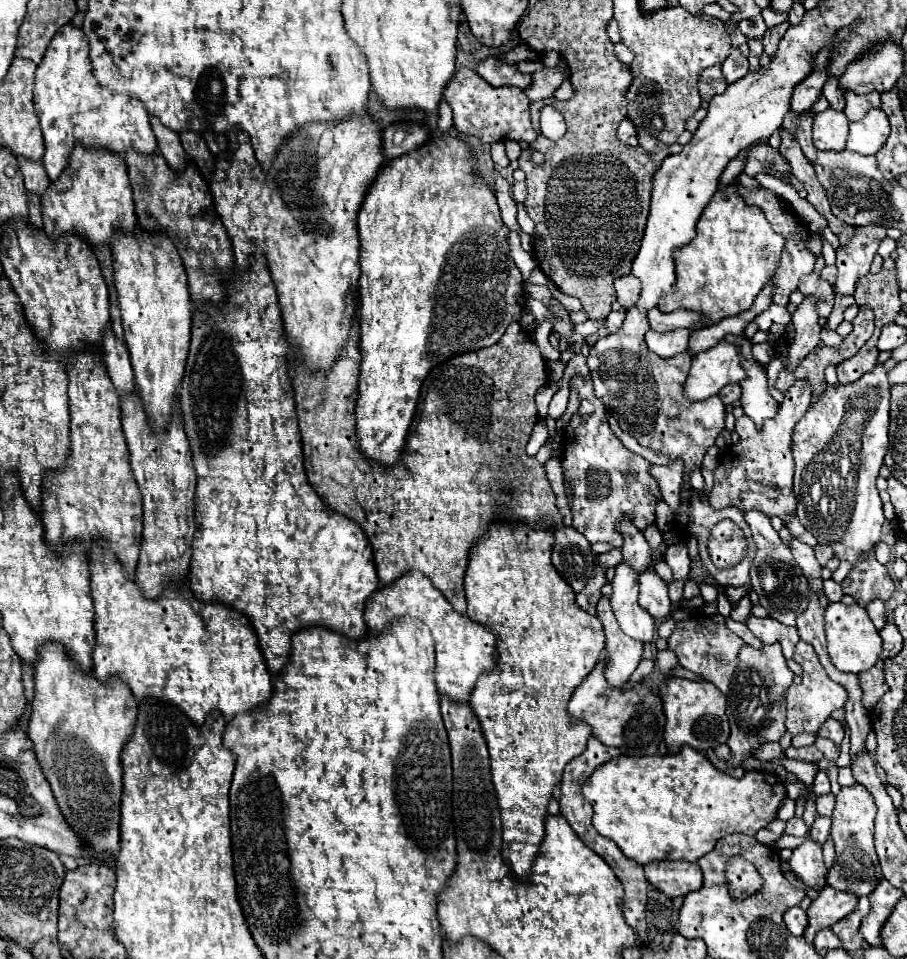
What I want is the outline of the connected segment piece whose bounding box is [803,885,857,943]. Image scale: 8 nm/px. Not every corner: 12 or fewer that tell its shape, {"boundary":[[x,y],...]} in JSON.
{"boundary":[[825,887],[807,909],[805,941],[857,907],[857,897]]}

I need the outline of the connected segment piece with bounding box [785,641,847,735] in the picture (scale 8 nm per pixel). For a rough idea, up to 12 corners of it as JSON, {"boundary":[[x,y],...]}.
{"boundary":[[809,643],[793,659],[803,681],[787,691],[785,725],[793,735],[817,731],[845,705]]}

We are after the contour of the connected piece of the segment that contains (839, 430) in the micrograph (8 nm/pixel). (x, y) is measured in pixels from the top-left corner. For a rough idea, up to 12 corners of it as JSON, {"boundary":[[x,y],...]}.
{"boundary":[[883,365],[793,429],[797,517],[853,565],[885,523]]}

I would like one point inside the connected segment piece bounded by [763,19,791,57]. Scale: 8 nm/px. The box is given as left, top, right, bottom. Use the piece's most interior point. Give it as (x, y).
(772, 36)

